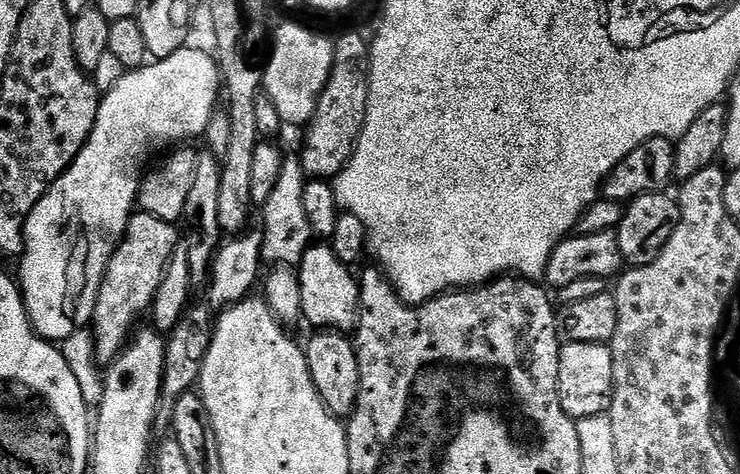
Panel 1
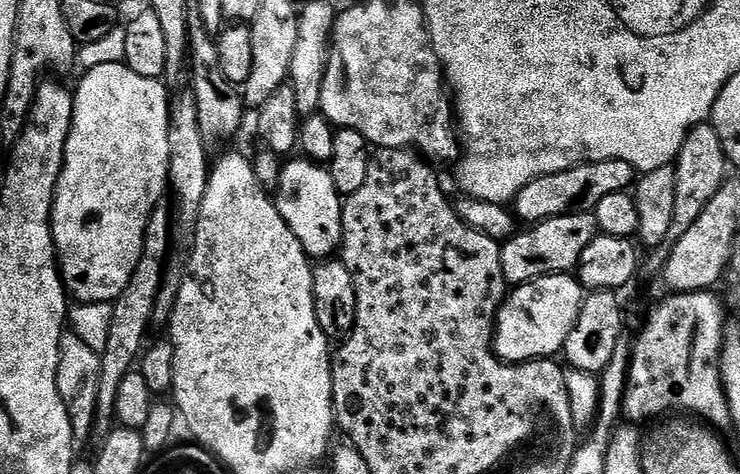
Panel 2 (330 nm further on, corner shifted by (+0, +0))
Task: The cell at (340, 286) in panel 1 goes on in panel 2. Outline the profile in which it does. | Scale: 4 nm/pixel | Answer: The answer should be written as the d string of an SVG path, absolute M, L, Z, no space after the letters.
M307 158L296 159L289 159L281 167L280 187L274 192L276 209L280 211L286 226L290 226L298 242L302 242L308 257L331 257L341 247L344 239L340 221L342 207L340 191L334 186L331 171L323 163L313 162Z

